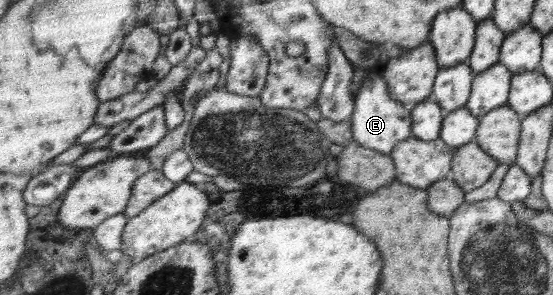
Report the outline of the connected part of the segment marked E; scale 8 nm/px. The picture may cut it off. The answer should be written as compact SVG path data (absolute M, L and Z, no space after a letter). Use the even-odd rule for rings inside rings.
M374 74L359 91L354 102L355 109L351 117L352 139L360 142L361 145L390 155L397 148L397 145L413 137L410 107L391 97L391 92L384 78Z

